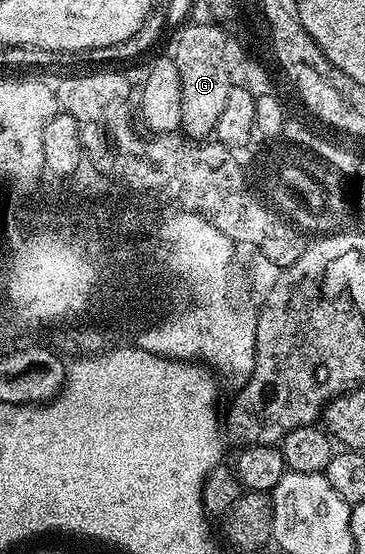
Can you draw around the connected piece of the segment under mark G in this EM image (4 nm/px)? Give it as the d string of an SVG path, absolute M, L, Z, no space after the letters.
M187 24L175 36L173 59L180 72L180 124L182 135L206 141L214 133L217 118L229 99L232 65L229 63L229 36L220 25Z

